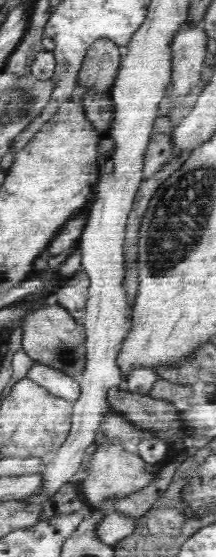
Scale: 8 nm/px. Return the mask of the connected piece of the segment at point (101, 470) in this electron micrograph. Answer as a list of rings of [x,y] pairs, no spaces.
[[[102,428],[97,429],[97,432],[99,432],[99,435],[97,435],[99,449],[88,463],[91,477],[87,477],[83,481],[83,495],[87,499],[86,503],[89,509],[99,506],[109,497],[114,498],[115,502],[123,499],[123,497],[129,497],[129,495],[145,489],[155,479],[155,473],[149,474],[149,472],[146,472],[145,465],[147,463],[139,454],[129,453],[123,449],[122,445],[111,443],[108,439],[105,439],[105,434],[101,435],[101,431],[103,431]]]

